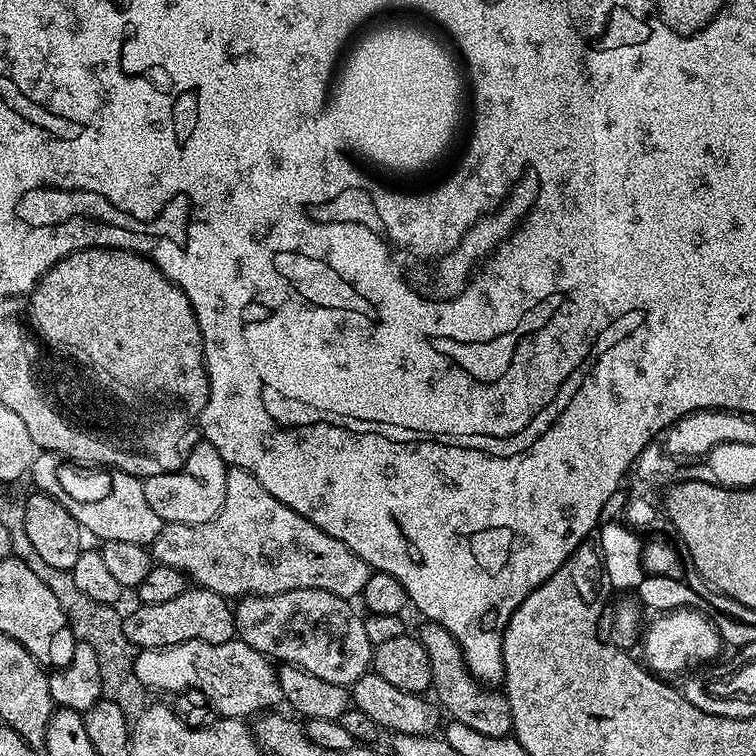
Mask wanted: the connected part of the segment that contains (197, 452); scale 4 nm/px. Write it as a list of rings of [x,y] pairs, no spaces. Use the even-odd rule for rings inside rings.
[[[199,440],[179,472],[147,476],[143,479],[143,490],[146,502],[165,523],[201,525],[219,514],[226,500],[227,477],[228,465],[218,450],[214,449],[212,443]]]

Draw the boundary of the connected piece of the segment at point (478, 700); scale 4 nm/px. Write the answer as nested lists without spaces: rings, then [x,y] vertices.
[[[424,622],[421,625],[418,638],[430,658],[431,691],[436,692],[435,699],[438,701],[439,707],[445,713],[448,711],[452,720],[457,720],[470,726],[473,730],[478,730],[478,734],[509,735],[512,732],[512,715],[507,696],[503,691],[493,690],[491,687],[479,684],[473,678],[464,661],[462,650],[450,634],[450,630],[431,622]]]

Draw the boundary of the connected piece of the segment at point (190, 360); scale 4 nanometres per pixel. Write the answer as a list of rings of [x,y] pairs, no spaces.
[[[84,248],[82,251],[74,251],[60,259],[54,267],[39,280],[32,289],[28,302],[30,312],[34,320],[35,329],[45,332],[51,339],[59,340],[66,344],[76,344],[76,348],[84,348],[100,368],[108,368],[116,380],[124,380],[124,384],[132,384],[132,388],[144,388],[144,392],[168,392],[168,396],[188,396],[191,388],[200,388],[200,393],[194,396],[197,405],[204,405],[209,400],[209,378],[204,364],[204,339],[201,336],[201,328],[198,326],[193,307],[190,306],[186,294],[176,284],[170,282],[153,261],[143,253],[126,251],[122,248]]]

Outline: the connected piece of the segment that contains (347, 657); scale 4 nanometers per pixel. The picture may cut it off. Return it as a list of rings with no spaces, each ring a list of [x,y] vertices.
[[[303,588],[272,596],[241,597],[233,612],[237,637],[252,649],[258,650],[273,661],[297,665],[300,669],[308,670],[310,674],[325,679],[326,682],[347,687],[364,672],[369,671],[374,647],[366,635],[365,619],[362,616],[359,617],[352,606],[351,601],[344,600],[336,594],[330,594],[329,591]]]

